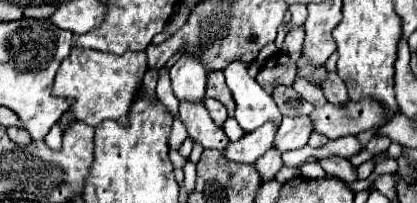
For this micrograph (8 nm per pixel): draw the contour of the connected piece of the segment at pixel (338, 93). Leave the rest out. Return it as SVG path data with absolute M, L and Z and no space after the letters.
M330 73L326 75L324 83L322 83L322 91L324 91L324 97L328 103L340 107L340 105L346 105L348 103L348 93L346 93L346 85L344 81L336 75L336 73Z

